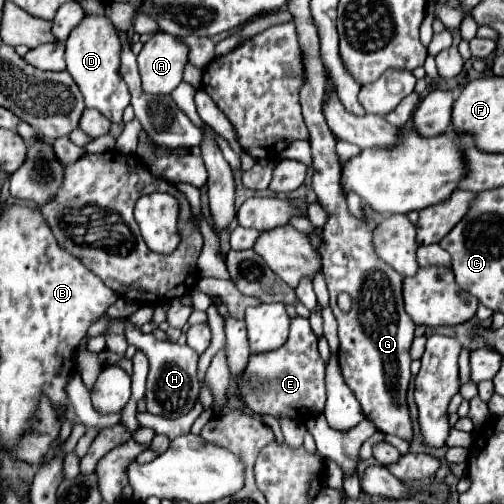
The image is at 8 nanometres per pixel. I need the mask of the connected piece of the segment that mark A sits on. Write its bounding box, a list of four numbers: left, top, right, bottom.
[138,33,188,95]

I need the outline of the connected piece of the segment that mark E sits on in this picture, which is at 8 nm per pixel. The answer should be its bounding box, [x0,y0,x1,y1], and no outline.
[236,315,326,419]

